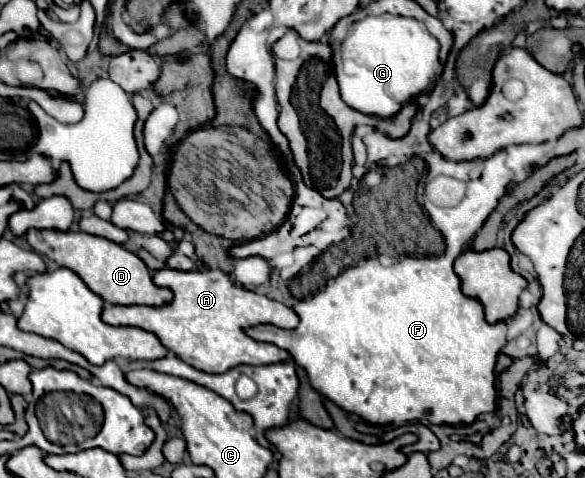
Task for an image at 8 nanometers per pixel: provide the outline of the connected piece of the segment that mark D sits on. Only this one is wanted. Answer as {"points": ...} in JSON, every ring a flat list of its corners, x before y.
{"points":[[28,230,28,244,42,256,48,256,62,268,76,272,84,284,98,294,108,304,138,304,138,306,164,306,170,304,174,294,168,288,160,288,152,282,152,272,146,264,120,244,114,244,100,236,90,236,86,232,58,232,58,230]]}

